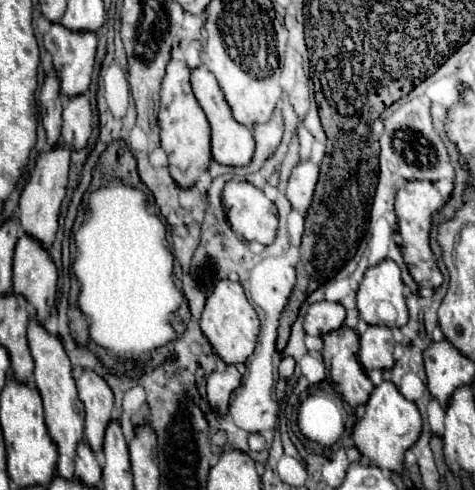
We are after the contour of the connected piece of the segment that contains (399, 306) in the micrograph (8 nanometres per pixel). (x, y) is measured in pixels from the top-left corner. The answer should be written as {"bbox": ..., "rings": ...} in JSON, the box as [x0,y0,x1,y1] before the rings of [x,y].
{"bbox":[357,260,409,328],"rings":[[[383,260],[377,266],[371,266],[365,272],[363,282],[359,284],[357,290],[357,310],[361,314],[361,318],[369,324],[369,326],[387,326],[387,328],[403,328],[409,320],[407,314],[407,306],[405,306],[405,294],[403,294],[403,280],[401,280],[401,272],[399,266],[391,260]]]}

